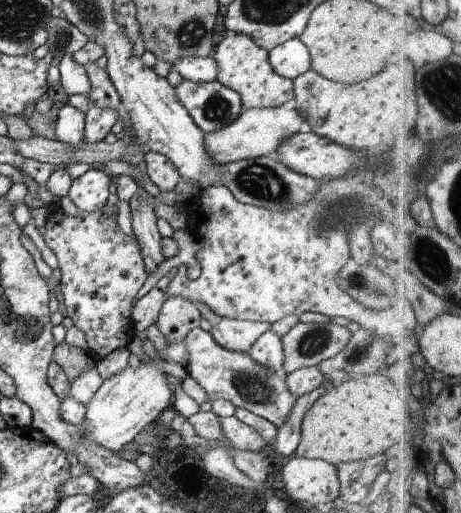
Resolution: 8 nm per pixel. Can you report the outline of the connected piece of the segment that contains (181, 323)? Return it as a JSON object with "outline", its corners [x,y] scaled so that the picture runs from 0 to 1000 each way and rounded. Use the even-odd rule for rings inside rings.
{"outline":[[[382,577],[358,583],[338,630],[360,667],[384,671],[403,659],[408,647],[432,637],[436,622],[432,604],[416,589]]]}

